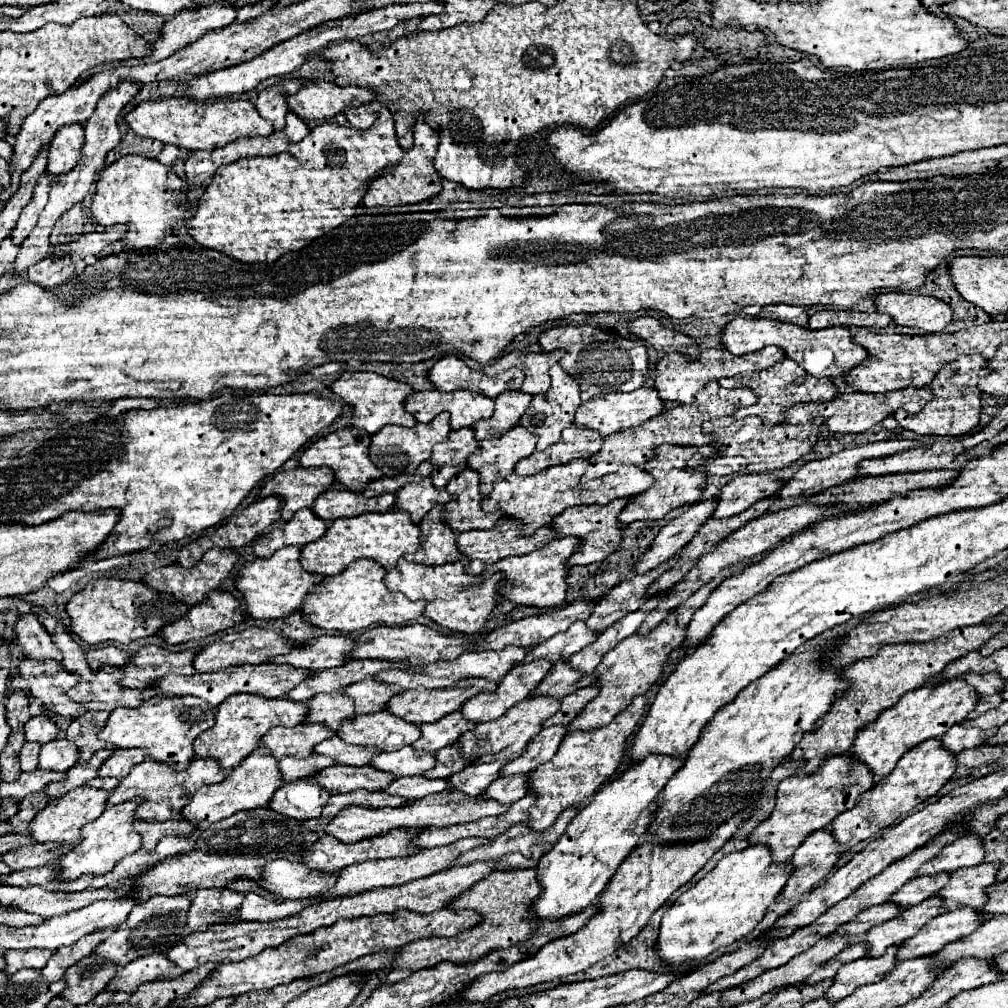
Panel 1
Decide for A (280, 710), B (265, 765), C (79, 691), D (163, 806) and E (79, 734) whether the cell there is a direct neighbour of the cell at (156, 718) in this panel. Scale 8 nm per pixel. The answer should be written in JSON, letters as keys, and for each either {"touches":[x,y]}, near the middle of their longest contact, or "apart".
{"A":{"touches":[204,731]},"B":"apart","C":{"touches":[128,705]},"D":{"touches":[172,765]},"E":{"touches":[100,729]}}

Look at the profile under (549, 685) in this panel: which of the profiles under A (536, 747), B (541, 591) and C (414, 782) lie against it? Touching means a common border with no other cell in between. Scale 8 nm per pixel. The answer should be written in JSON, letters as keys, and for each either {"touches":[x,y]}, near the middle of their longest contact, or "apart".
{"A":"apart","B":"apart","C":"apart"}

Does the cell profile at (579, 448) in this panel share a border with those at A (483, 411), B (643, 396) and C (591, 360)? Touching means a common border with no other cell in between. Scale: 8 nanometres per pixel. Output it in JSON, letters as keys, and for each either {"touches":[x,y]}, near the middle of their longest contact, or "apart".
{"A":"apart","B":{"touches":[589,429]},"C":"apart"}

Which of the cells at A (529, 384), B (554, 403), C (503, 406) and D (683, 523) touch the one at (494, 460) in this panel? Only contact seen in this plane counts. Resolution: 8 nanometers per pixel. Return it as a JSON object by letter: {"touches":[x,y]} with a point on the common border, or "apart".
{"A":"apart","B":{"touches":[531,433]},"C":{"touches":[499,435]},"D":"apart"}

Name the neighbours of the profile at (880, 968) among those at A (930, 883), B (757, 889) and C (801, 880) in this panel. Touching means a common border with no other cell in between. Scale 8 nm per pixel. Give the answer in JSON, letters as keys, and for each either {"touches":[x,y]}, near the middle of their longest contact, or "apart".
{"A":"apart","B":"apart","C":"apart"}

